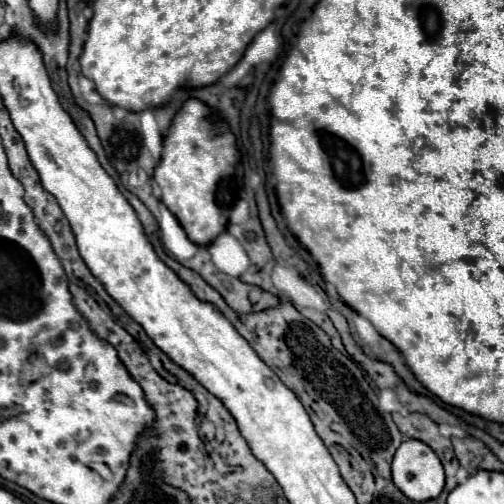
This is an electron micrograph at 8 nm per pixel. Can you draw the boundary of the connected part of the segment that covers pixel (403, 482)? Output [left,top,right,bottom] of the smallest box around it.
[393,439,445,503]

